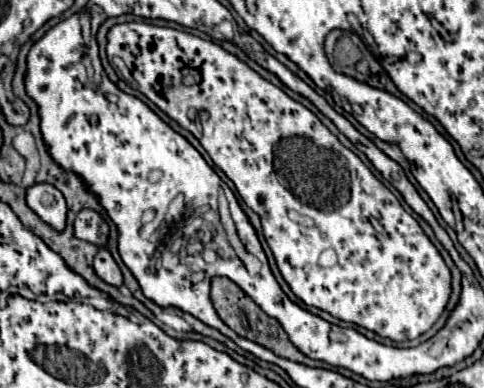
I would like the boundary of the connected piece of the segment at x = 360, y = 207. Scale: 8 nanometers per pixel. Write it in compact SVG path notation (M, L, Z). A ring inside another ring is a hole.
M121 23L109 31L107 41L109 59L119 55L127 63L139 83L139 91L199 139L213 163L235 183L241 199L261 217L277 267L305 305L319 307L337 319L375 331L391 341L417 339L431 329L451 295L451 273L445 261L397 197L353 151L339 143L315 113L265 81L217 43L187 31L149 23ZM187 73L195 79L191 87L183 83ZM201 109L209 111L209 121L205 123L197 117ZM299 199L313 199L313 207Z

